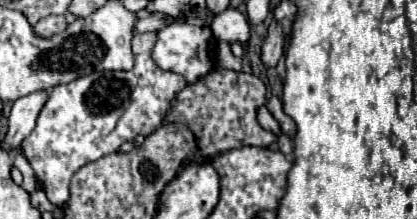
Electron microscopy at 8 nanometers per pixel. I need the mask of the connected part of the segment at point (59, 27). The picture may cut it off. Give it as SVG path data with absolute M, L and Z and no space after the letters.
M47 16L35 24L35 32L39 36L53 36L53 34L63 32L63 28L67 28L65 16Z

